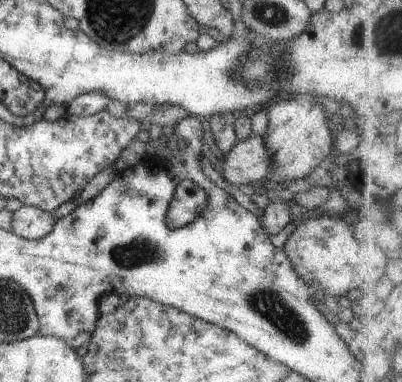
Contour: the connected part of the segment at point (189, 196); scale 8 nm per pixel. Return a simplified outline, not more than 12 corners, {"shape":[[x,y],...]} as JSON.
{"shape":[[195,180],[175,186],[167,226],[190,225],[207,208],[207,192]]}

